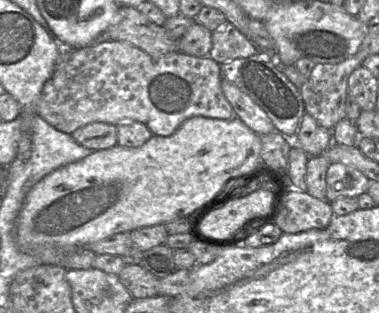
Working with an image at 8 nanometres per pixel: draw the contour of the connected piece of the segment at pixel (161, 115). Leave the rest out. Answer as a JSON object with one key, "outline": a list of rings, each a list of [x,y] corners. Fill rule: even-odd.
{"outline":[[[108,40],[102,42],[94,42],[91,45],[78,49],[69,49],[69,53],[64,56],[64,60],[57,64],[56,69],[50,79],[48,79],[40,94],[36,105],[36,114],[44,119],[48,124],[55,129],[72,134],[76,129],[94,122],[103,122],[107,124],[119,124],[125,121],[138,121],[145,124],[153,135],[170,136],[176,129],[188,118],[193,116],[203,116],[208,118],[217,118],[229,120],[236,117],[235,112],[227,101],[221,88],[221,71],[220,64],[213,60],[210,56],[194,57],[184,54],[180,51],[165,54],[159,58],[153,58],[151,55],[141,50],[140,48],[126,41]]]}

